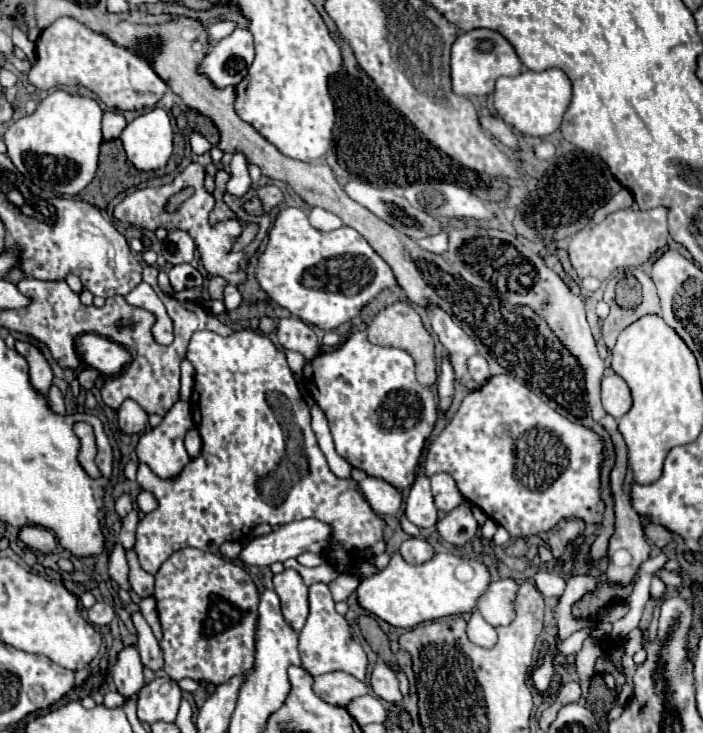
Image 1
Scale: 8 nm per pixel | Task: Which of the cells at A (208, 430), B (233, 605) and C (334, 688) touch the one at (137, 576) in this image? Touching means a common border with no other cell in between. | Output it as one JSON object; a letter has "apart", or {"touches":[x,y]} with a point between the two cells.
{"A":{"touches":[140,564]},"B":{"touches":[154,585]},"C":"apart"}

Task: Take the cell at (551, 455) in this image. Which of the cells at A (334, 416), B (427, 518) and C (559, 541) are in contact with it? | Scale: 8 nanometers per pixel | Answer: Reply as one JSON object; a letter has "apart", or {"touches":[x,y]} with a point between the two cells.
{"A":{"touches":[425,448]},"B":{"touches":[424,473]},"C":{"touches":[565,519]}}

